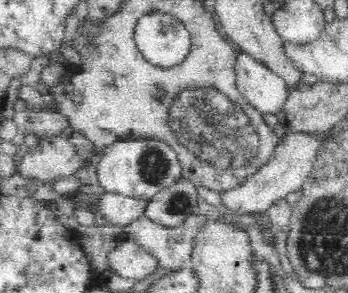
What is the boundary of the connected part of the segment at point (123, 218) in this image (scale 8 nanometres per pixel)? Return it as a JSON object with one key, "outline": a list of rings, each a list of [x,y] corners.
{"outline":[[[103,193],[99,196],[98,207],[95,213],[102,216],[105,222],[116,227],[131,224],[135,219],[144,216],[149,200],[131,198],[115,193]]]}

